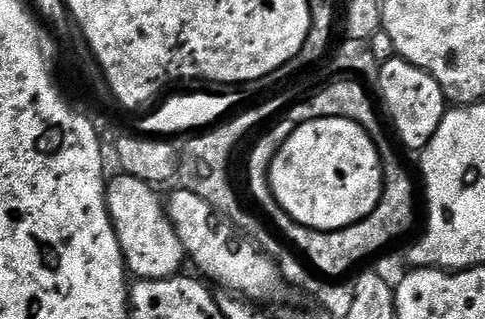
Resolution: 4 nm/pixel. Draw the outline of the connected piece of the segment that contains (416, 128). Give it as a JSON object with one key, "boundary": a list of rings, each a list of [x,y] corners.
{"boundary":[[[393,56],[389,61],[380,62],[380,67],[379,75],[375,78],[375,85],[381,92],[379,105],[387,117],[389,112],[389,117],[393,120],[392,132],[396,140],[409,149],[424,150],[447,112],[447,102],[439,83],[435,83],[435,79],[426,69],[415,67],[402,57]]]}

